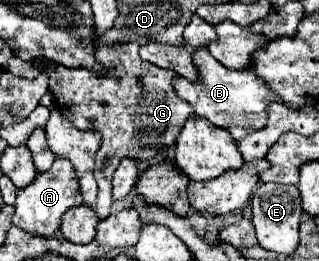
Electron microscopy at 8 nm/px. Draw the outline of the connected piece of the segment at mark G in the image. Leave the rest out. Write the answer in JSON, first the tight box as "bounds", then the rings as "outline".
{"bounds":[49,42,193,220],"outline":[[[138,42],[99,48],[95,52],[95,60],[109,68],[107,76],[95,76],[95,72],[87,72],[87,68],[73,70],[63,66],[57,66],[49,76],[49,92],[55,96],[57,110],[67,116],[75,128],[101,134],[101,148],[95,156],[95,180],[99,184],[99,196],[97,204],[93,206],[101,220],[109,216],[109,206],[113,202],[111,178],[119,166],[119,160],[123,156],[145,160],[149,158],[149,150],[155,146],[167,146],[171,142],[175,144],[185,120],[193,116],[191,106],[179,100],[173,92],[171,80],[175,72],[143,62],[139,49]]]}

